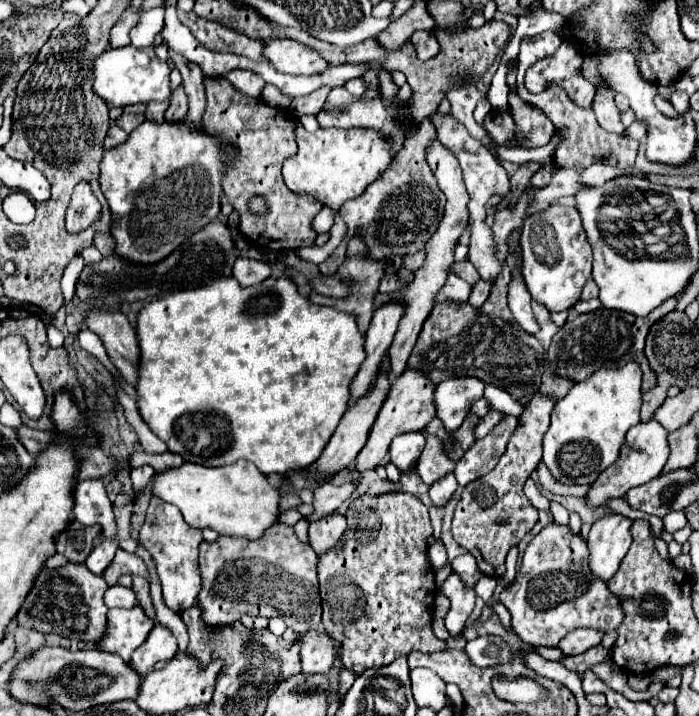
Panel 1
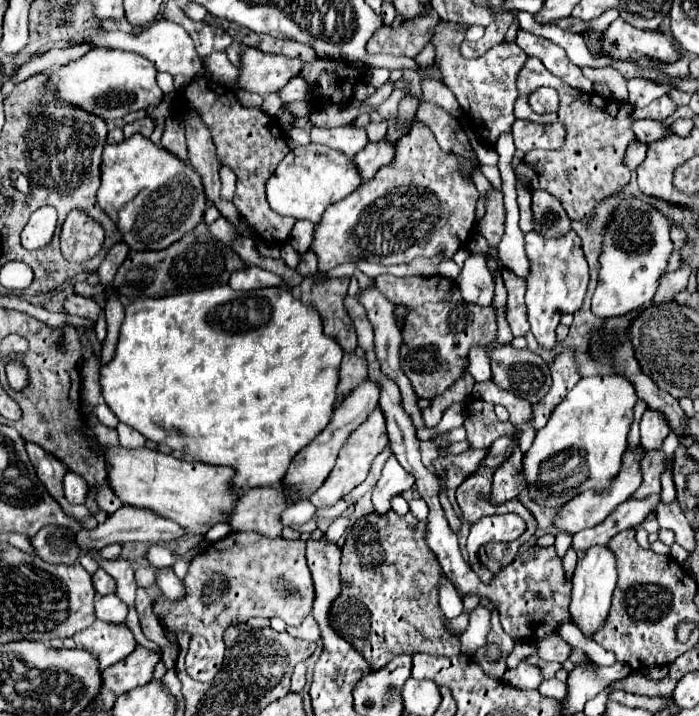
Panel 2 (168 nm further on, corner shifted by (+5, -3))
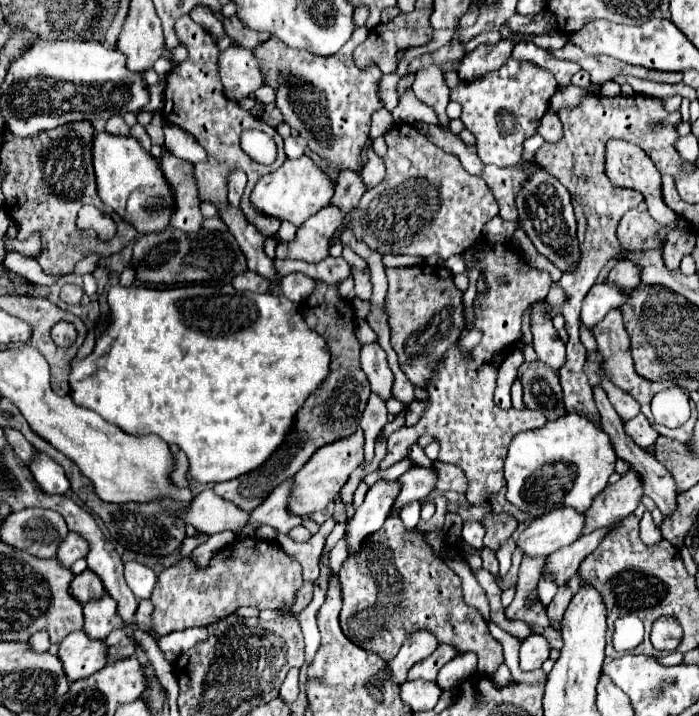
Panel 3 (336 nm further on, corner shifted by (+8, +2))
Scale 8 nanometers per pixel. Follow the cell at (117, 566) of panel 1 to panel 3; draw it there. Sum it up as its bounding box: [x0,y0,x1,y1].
[68,570,104,606]

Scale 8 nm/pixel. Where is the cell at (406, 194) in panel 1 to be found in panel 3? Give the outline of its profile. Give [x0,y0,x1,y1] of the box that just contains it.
[276,124,498,262]

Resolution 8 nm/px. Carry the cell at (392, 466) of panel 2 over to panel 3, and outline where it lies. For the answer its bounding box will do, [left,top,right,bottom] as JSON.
[346,482,400,556]

